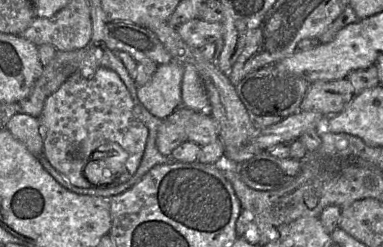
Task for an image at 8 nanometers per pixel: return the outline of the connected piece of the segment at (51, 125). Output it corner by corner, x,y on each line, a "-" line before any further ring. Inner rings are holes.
99,68
88,76
80,72
70,75
57,91
47,97
38,120
44,156
76,187
105,189
118,186
128,182
141,163
148,129
128,89
118,74
110,69
-
111,144
117,144
126,153
122,173
109,185
90,183
84,176
85,166
95,151

